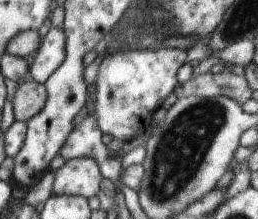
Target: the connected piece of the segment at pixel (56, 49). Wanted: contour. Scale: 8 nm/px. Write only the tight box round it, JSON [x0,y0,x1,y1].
[29,25,65,84]

